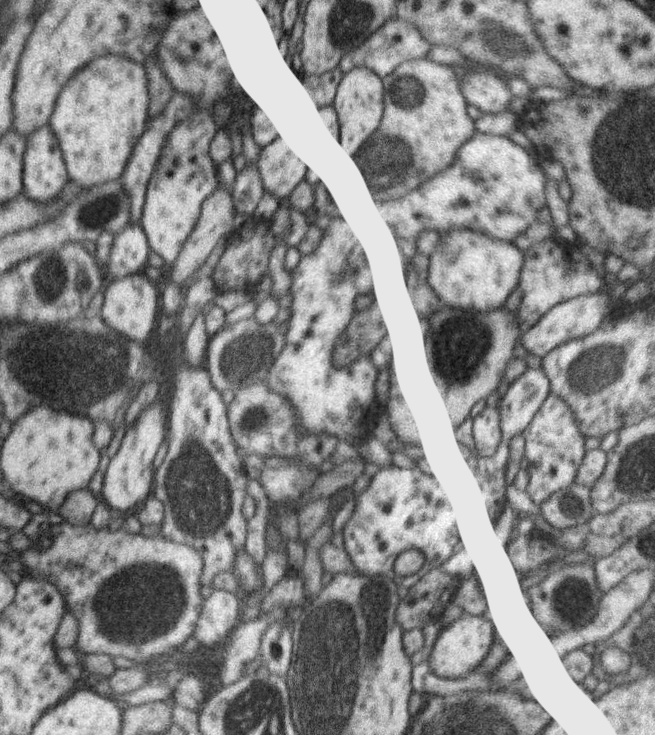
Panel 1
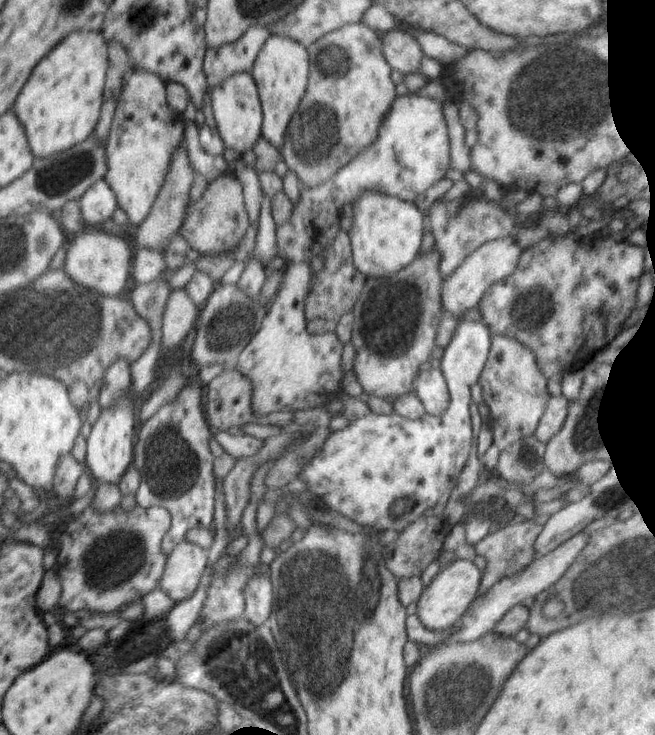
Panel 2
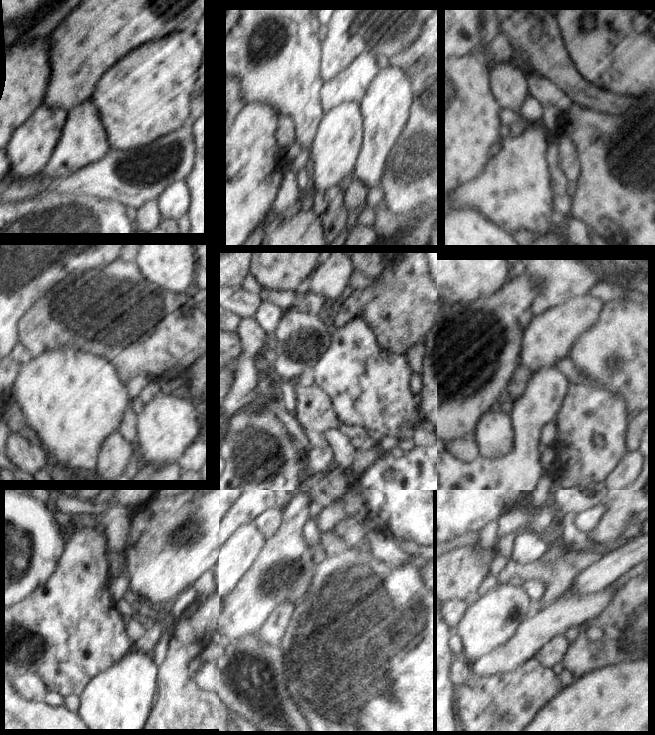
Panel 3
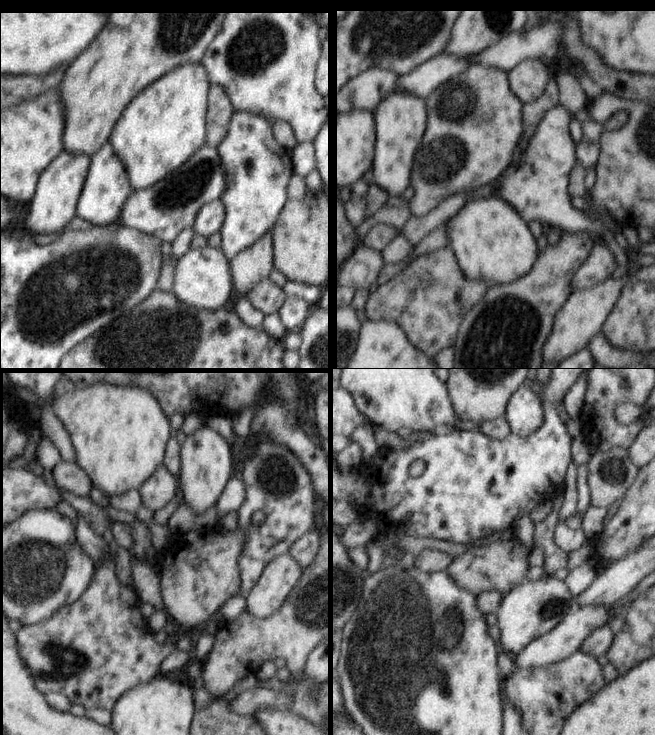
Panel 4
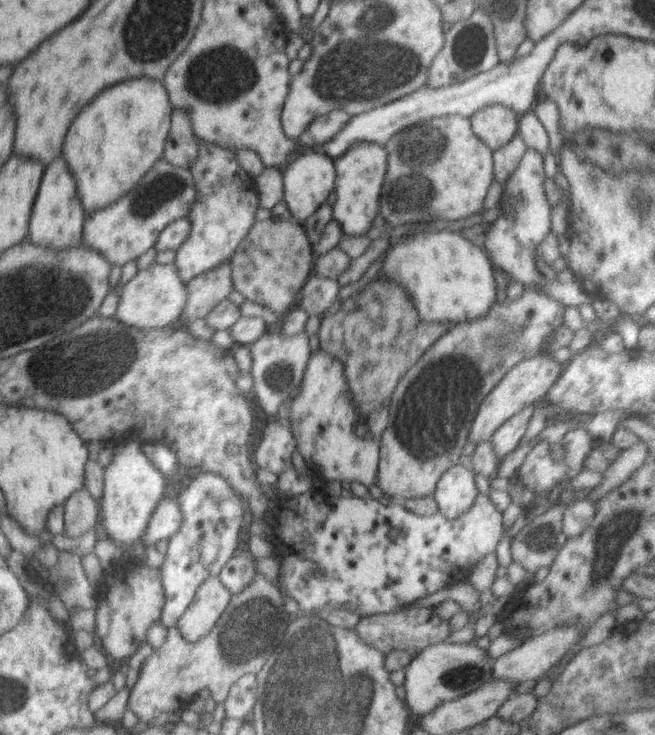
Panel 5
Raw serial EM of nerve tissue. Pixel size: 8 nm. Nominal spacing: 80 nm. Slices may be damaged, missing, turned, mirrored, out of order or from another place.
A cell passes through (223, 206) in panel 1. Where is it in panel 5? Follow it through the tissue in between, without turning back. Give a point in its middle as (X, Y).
(208, 290)

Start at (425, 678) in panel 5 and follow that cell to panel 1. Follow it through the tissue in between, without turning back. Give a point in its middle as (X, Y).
(461, 646)

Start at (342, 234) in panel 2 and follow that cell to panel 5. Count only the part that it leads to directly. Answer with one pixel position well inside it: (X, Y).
(376, 336)

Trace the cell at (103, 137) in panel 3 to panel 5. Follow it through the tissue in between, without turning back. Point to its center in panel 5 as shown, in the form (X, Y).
(57, 218)

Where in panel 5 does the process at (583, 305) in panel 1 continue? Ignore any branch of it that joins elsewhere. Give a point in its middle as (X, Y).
(524, 386)

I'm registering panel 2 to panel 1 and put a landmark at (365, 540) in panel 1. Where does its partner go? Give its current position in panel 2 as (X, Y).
(349, 486)

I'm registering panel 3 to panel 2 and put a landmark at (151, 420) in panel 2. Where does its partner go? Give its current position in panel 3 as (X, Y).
(234, 413)

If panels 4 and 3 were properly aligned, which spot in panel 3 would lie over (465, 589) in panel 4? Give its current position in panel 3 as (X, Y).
(425, 596)

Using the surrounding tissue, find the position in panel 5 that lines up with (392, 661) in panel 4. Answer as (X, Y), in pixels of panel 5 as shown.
(304, 703)

